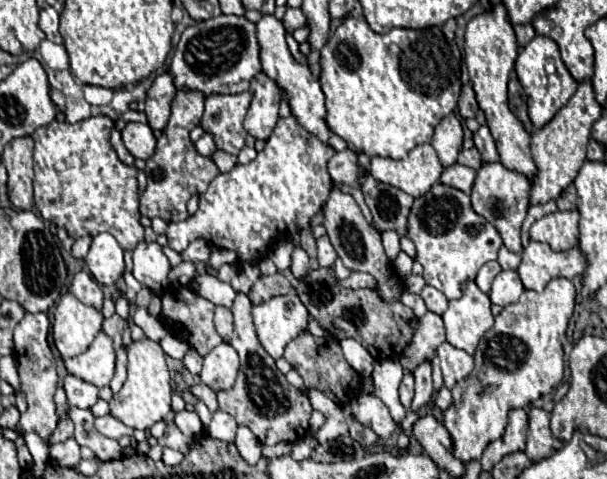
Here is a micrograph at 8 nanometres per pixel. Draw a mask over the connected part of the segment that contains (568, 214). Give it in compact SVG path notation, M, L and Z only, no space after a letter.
M555 211L531 225L531 239L549 243L557 251L571 249L579 243L579 213L577 211Z

